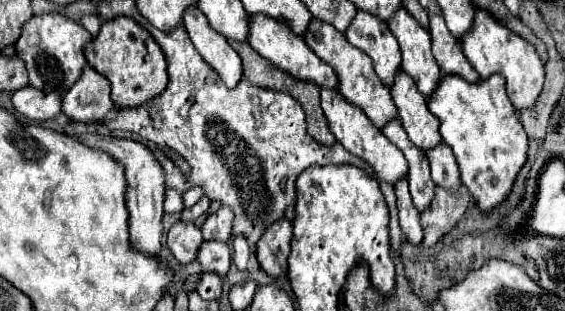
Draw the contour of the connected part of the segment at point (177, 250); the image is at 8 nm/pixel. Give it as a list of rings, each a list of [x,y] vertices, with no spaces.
[[[179,221],[167,233],[167,245],[179,263],[193,263],[203,241],[205,239],[201,235],[201,229],[195,223]]]

